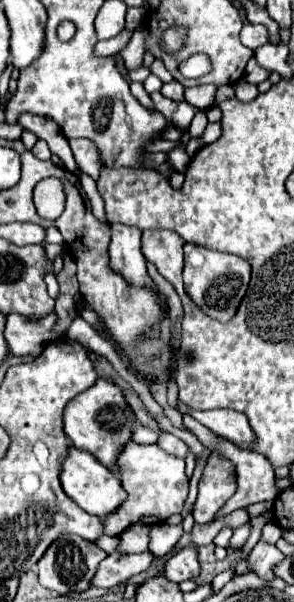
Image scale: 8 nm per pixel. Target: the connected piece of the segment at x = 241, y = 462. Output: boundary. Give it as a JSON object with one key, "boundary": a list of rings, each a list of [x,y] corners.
{"boundary":[[[189,414],[182,415],[183,422],[185,422],[185,426],[199,438],[199,442],[205,446],[205,448],[209,448],[211,452],[221,452],[223,456],[227,456],[231,462],[233,462],[233,466],[235,466],[235,470],[237,470],[237,492],[227,500],[227,504],[217,512],[215,519],[219,519],[219,514],[221,514],[221,518],[223,516],[227,516],[229,512],[233,512],[233,510],[237,510],[237,508],[245,508],[245,506],[249,506],[249,504],[255,504],[255,502],[263,502],[263,500],[273,500],[275,496],[277,496],[277,490],[273,488],[275,486],[275,468],[273,468],[273,464],[269,462],[269,458],[267,456],[263,456],[263,454],[259,454],[259,452],[251,452],[251,450],[241,450],[241,448],[237,448],[235,444],[231,444],[231,442],[227,442],[227,440],[223,440],[223,438],[219,438],[219,436],[215,436],[209,428],[205,428],[203,424],[199,424],[195,418],[191,418]]]}

